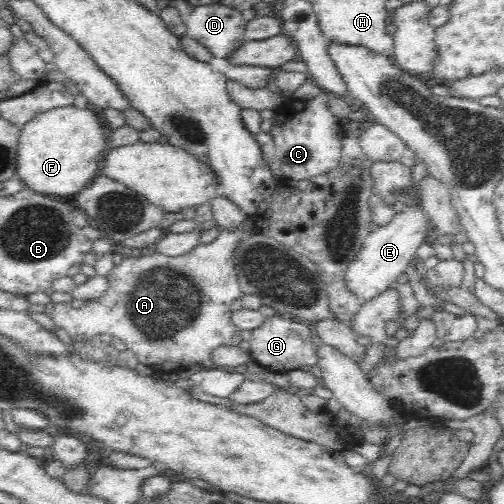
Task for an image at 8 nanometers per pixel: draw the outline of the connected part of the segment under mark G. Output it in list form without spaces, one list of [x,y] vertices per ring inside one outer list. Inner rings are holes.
[[[275,314],[251,330],[249,339],[249,354],[265,370],[272,372],[287,372],[302,368],[302,366],[316,365],[316,345],[312,342],[314,332],[307,323],[286,320]]]

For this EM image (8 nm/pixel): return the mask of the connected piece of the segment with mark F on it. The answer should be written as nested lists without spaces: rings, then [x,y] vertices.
[[[74,105],[53,108],[38,114],[21,128],[14,177],[36,194],[76,194],[101,174],[102,158],[108,150],[107,140],[102,120],[92,110],[78,109]]]

